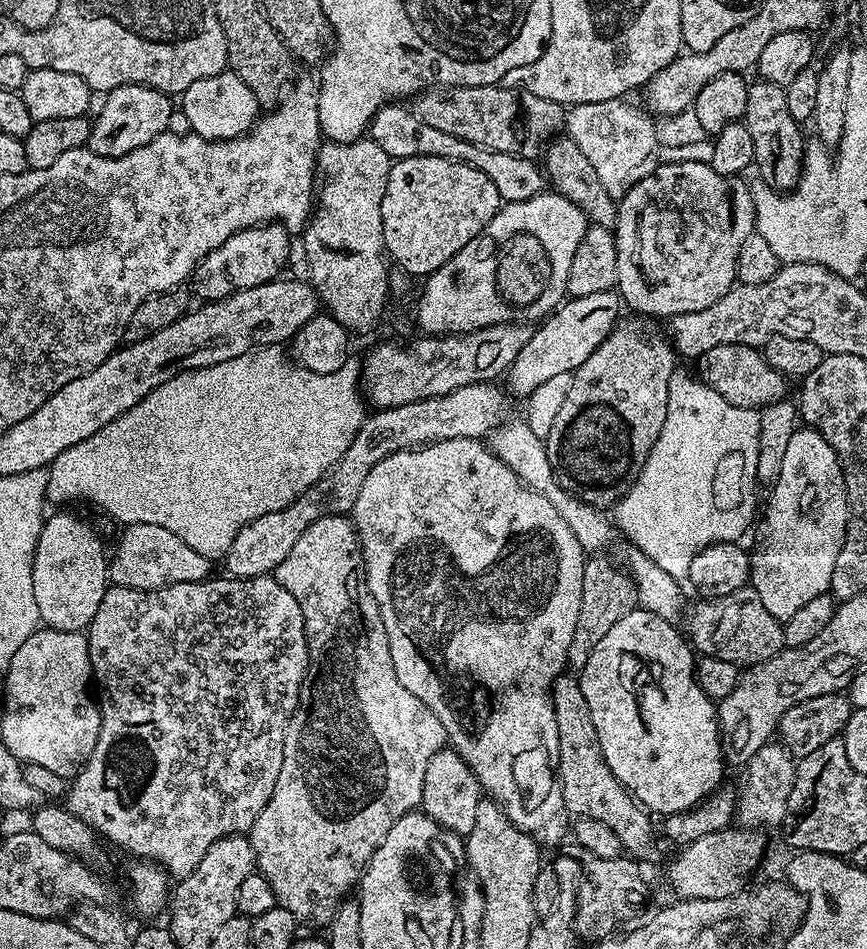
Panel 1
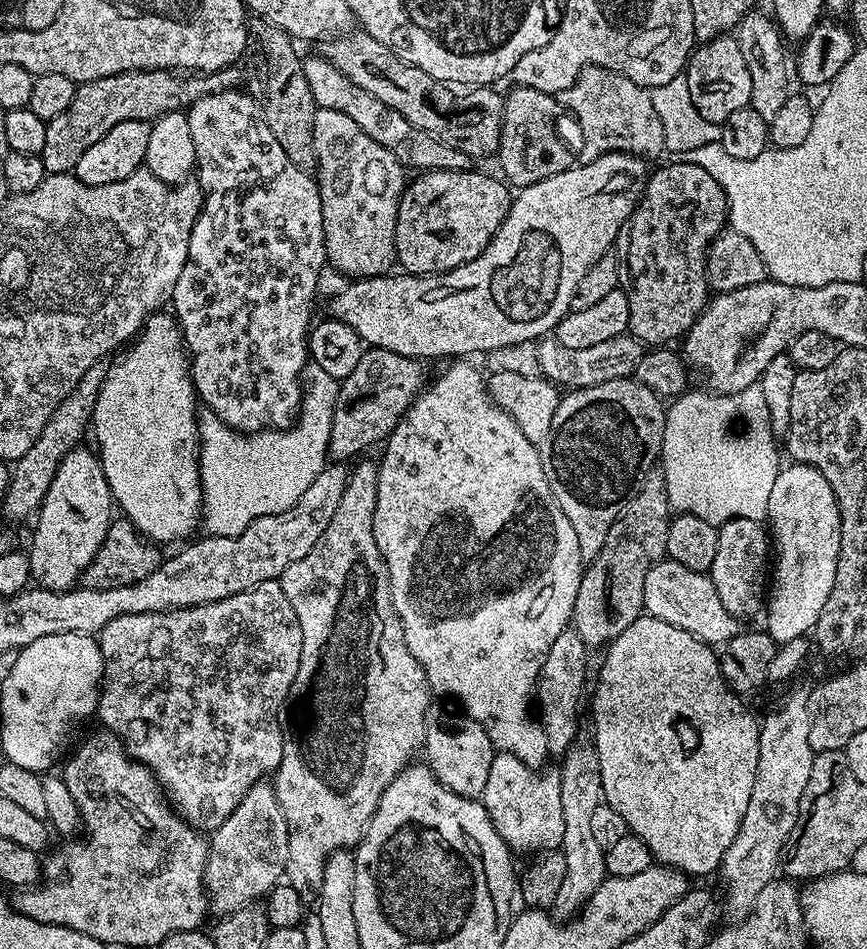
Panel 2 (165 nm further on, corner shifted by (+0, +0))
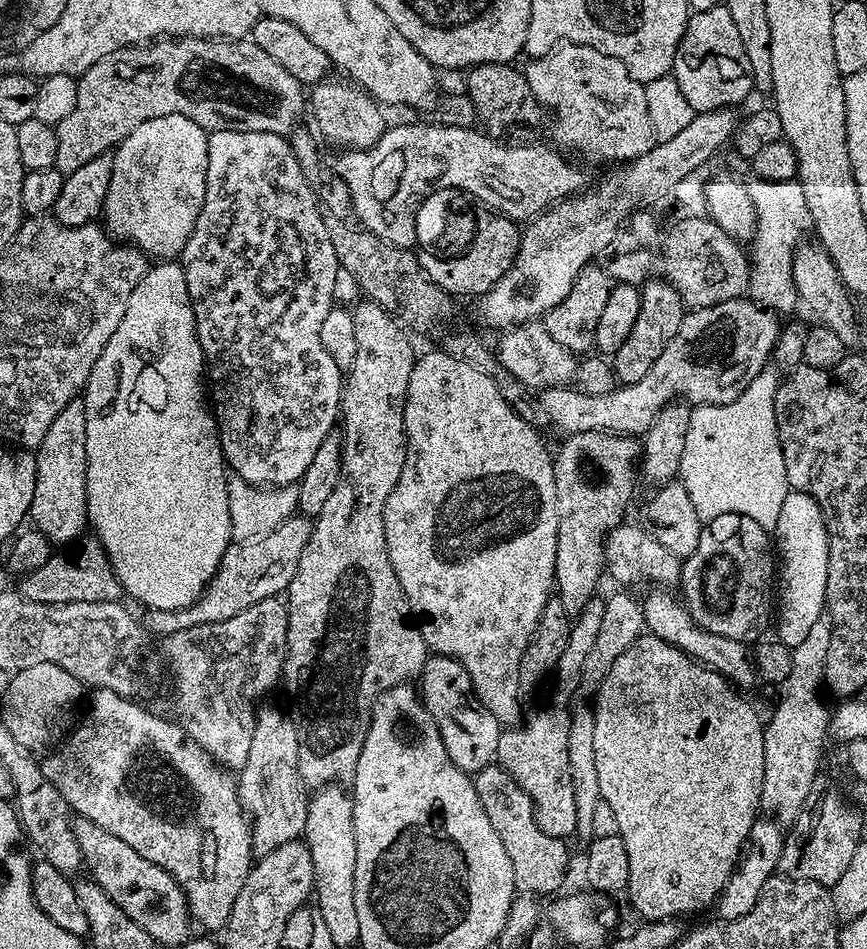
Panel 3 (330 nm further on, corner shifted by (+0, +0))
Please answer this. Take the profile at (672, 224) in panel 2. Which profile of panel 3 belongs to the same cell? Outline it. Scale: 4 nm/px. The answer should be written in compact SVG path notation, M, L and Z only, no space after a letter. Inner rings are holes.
M652 278L640 288L638 319L630 329L626 342L622 342L622 346L618 346L614 354L614 371L620 384L633 384L638 382L638 378L646 375L646 370L650 370L650 366L654 366L654 361L660 357L662 350L666 350L670 338L678 334L678 326L682 326L685 311L683 298L667 279Z

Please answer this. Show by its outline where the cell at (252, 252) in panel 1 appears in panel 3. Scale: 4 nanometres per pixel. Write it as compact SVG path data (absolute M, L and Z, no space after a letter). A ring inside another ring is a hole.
M218 130L217 132L208 132L206 198L202 202L202 210L198 214L198 222L194 222L194 230L190 234L190 238L186 242L183 252L181 252L178 257L178 263L183 266L184 273L186 274L186 290L190 294L190 302L192 303L192 309L194 310L198 342L204 351L206 380L210 385L210 407L216 418L216 427L220 430L220 445L224 451L225 465L227 465L239 479L246 481L247 484L255 484L257 488L283 488L285 486L295 485L297 481L299 481L300 475L306 470L306 466L310 466L310 462L314 459L314 453L318 451L318 446L322 446L322 438L326 438L338 424L338 417L340 414L340 393L342 391L342 370L338 366L338 362L334 362L334 358L330 358L329 352L322 347L322 321L326 319L326 314L330 314L330 310L334 307L332 295L336 292L336 279L341 279L342 269L338 262L338 258L334 254L334 246L330 243L330 234L326 234L324 213L318 207L316 193L313 192L312 187L306 182L302 170L298 170L298 162L292 153L292 145L285 137L279 136L278 134L255 132L254 130Z

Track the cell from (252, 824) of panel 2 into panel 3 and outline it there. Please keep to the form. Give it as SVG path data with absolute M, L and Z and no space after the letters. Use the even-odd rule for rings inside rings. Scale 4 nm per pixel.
M261 707L257 711L250 754L246 754L246 766L238 772L238 791L240 805L250 817L252 847L257 853L270 852L303 837L310 796L298 770L296 724L285 709Z

